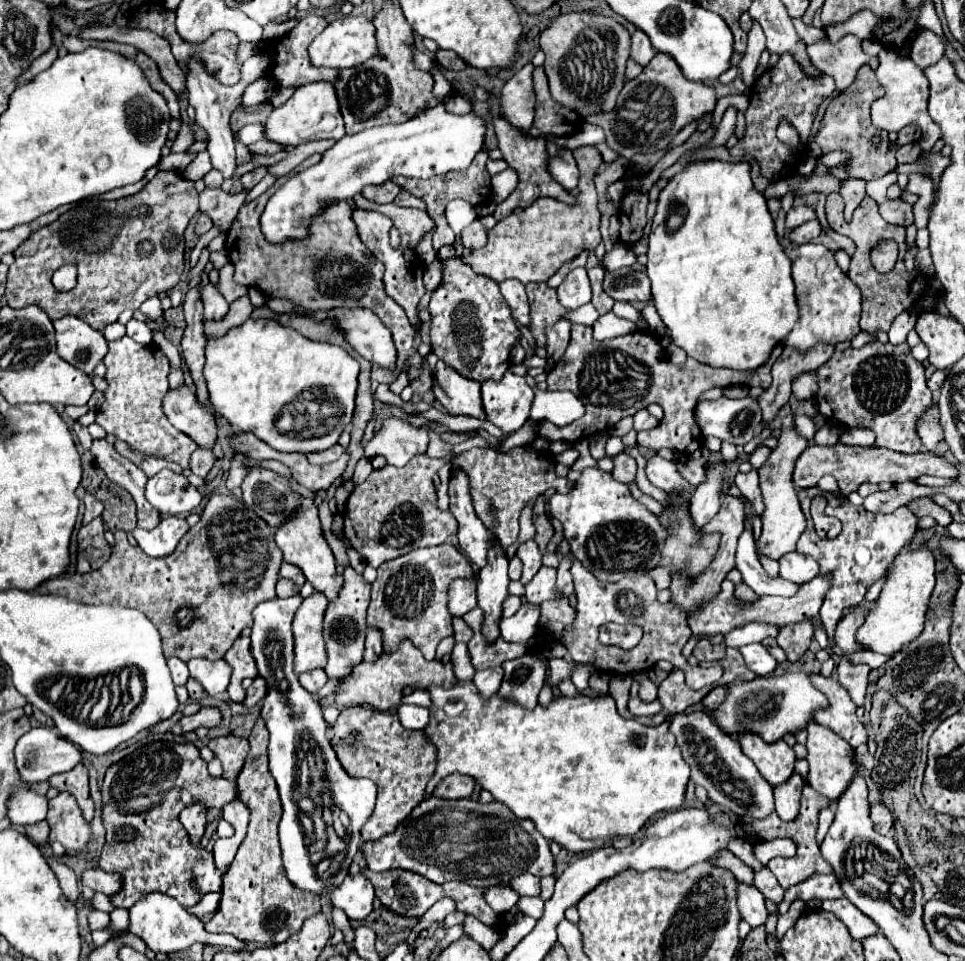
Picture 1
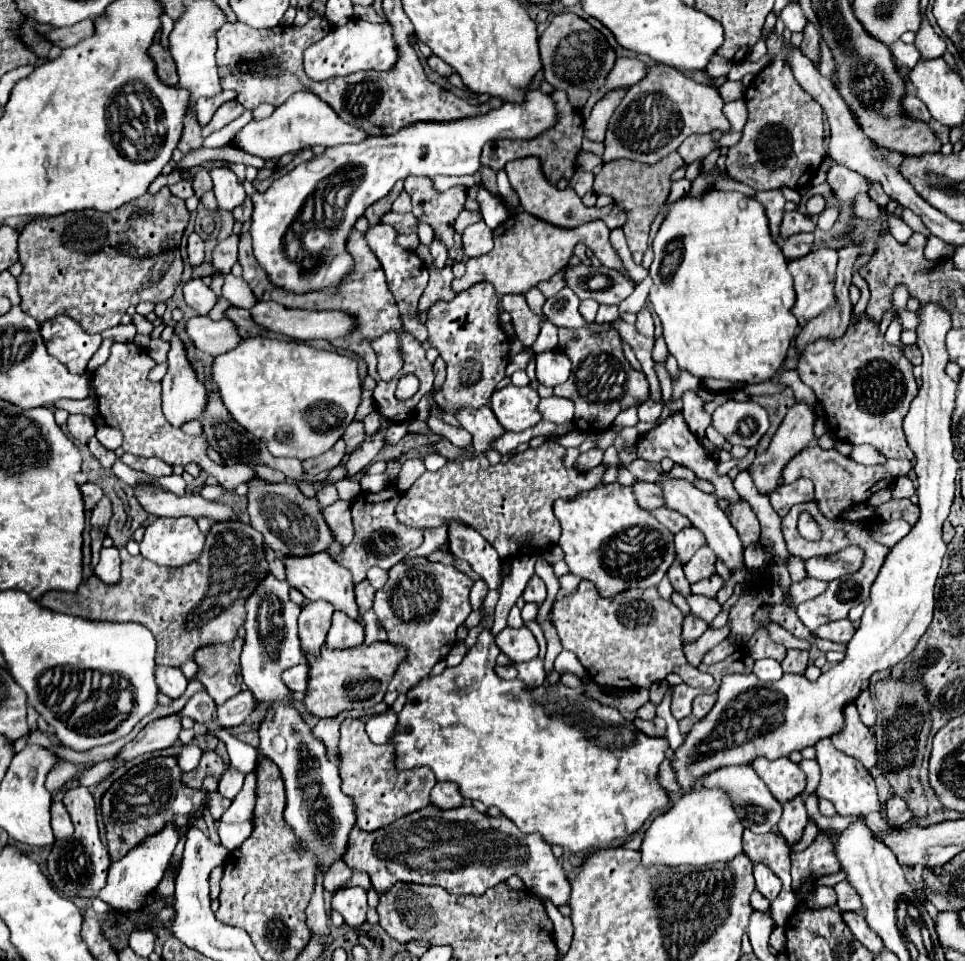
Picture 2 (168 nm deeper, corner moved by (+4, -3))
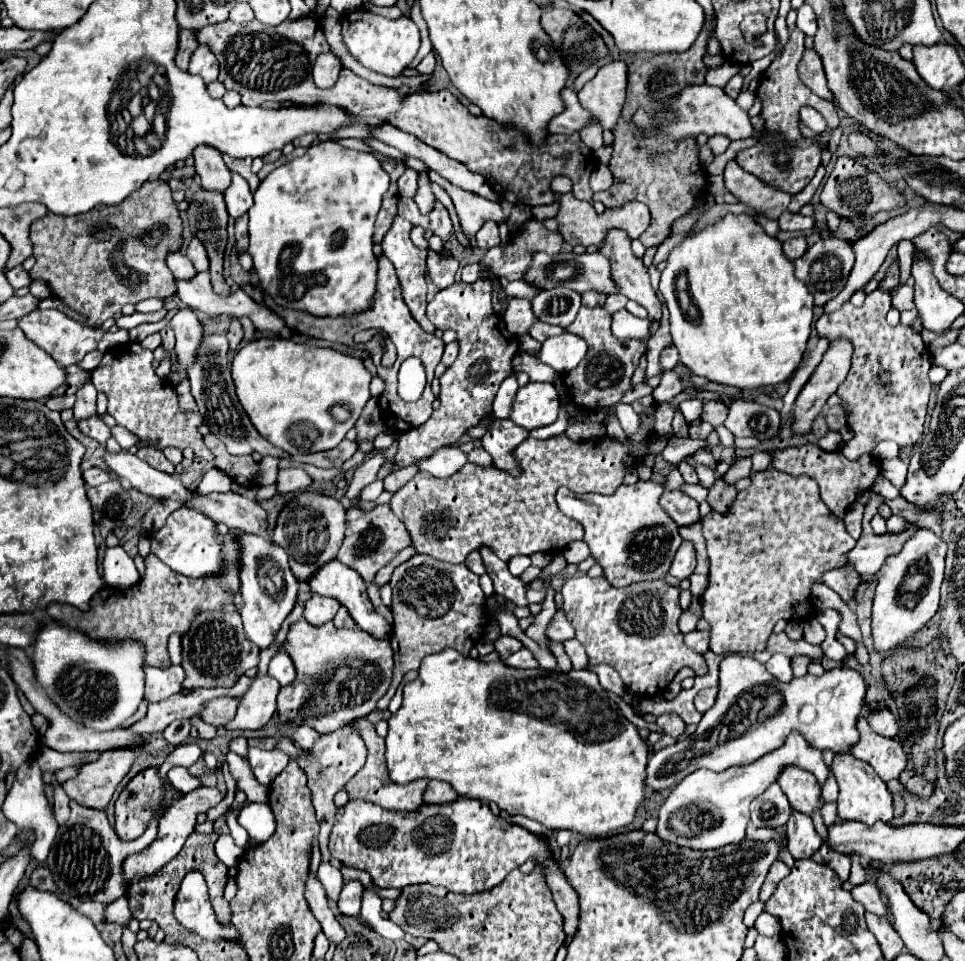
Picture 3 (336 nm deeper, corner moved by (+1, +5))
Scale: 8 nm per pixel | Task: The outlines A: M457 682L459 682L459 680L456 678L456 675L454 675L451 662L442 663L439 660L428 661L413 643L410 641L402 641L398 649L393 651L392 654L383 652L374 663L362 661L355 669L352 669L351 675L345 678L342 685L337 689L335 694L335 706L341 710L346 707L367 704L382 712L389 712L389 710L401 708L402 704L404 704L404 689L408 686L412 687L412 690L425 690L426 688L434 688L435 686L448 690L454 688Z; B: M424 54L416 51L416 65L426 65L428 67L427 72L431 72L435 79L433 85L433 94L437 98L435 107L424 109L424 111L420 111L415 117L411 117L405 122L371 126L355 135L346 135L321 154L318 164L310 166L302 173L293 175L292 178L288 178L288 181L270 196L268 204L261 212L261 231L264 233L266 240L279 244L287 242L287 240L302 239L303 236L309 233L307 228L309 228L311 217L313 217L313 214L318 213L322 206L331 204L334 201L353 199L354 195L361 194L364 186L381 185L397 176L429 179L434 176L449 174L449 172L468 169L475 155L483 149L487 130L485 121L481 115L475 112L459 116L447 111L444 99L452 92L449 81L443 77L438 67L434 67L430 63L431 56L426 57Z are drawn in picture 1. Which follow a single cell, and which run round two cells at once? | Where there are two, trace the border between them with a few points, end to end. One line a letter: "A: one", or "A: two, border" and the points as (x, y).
A: one
B: one

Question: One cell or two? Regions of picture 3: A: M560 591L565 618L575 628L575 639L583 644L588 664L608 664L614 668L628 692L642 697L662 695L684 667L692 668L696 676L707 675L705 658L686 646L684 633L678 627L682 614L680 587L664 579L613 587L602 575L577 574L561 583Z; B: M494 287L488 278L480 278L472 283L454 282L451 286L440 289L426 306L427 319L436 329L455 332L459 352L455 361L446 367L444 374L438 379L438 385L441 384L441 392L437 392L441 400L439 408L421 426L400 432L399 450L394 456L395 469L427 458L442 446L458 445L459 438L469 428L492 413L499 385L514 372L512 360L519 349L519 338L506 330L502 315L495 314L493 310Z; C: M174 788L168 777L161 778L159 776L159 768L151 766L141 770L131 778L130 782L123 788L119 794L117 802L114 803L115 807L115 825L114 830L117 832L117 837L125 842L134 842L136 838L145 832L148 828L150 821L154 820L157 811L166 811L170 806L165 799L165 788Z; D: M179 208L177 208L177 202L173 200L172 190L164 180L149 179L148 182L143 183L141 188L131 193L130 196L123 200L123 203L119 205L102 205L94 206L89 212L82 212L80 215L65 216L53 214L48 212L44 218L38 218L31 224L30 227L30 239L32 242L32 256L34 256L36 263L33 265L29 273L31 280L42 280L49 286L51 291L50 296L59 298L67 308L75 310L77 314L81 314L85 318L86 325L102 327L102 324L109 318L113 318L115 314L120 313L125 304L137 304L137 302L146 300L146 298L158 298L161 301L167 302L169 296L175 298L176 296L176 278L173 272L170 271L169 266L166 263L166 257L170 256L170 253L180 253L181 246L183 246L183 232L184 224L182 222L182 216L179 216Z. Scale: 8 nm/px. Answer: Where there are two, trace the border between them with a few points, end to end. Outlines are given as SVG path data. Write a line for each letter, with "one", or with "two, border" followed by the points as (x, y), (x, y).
A: one
B: one
C: one
D: one

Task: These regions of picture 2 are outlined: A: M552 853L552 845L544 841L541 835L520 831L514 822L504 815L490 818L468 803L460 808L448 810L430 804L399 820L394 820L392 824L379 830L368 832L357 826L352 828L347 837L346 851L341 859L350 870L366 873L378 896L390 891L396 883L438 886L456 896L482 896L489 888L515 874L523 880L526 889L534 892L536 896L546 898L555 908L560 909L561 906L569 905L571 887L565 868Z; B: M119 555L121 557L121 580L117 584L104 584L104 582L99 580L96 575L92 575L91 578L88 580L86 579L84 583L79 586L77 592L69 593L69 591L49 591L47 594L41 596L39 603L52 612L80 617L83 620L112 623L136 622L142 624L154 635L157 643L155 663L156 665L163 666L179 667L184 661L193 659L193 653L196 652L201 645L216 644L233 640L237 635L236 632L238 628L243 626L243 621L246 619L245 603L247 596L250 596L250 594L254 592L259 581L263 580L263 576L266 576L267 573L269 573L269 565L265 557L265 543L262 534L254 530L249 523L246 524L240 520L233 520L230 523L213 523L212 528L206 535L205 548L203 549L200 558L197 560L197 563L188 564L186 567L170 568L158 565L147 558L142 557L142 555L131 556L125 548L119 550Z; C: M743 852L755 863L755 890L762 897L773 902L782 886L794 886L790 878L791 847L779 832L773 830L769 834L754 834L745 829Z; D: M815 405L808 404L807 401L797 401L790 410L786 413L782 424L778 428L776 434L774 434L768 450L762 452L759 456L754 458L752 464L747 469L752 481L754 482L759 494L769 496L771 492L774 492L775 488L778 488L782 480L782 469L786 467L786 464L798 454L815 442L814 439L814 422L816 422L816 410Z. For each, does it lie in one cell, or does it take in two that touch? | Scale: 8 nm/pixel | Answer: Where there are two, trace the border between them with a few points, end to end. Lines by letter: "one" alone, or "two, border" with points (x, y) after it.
A: one
B: one
C: two, border (755, 863), (763, 863), (779, 879), (782, 885)
D: one

